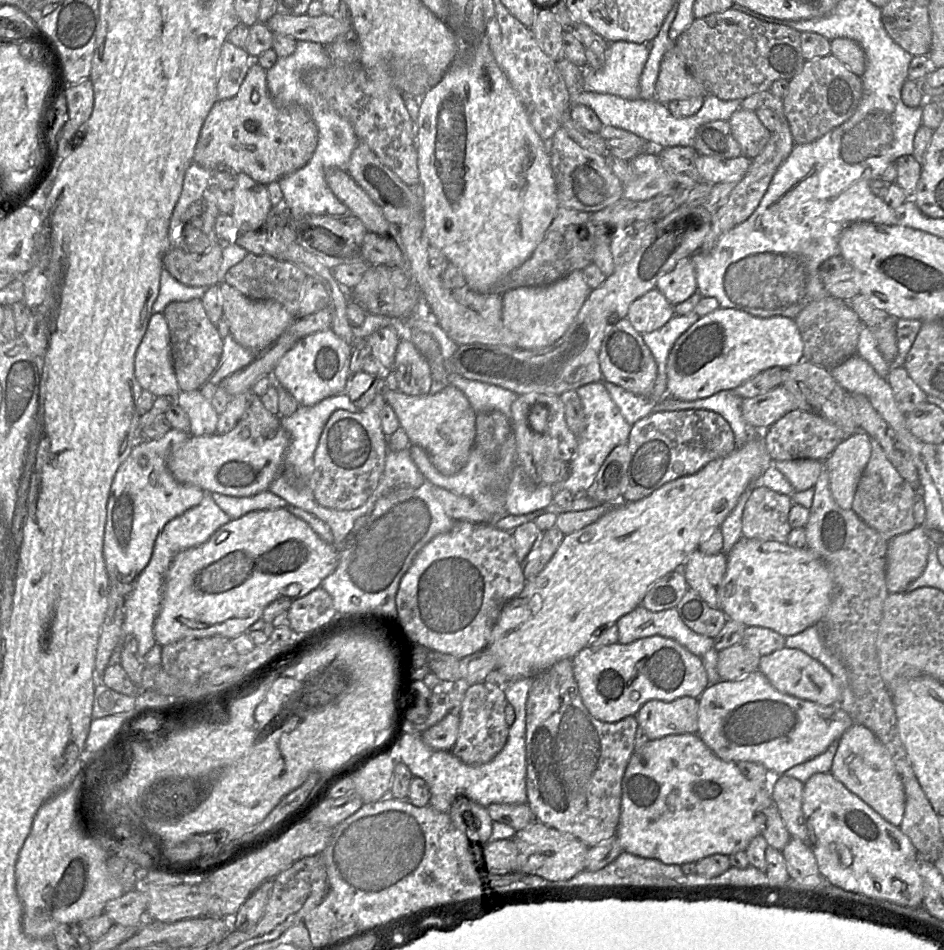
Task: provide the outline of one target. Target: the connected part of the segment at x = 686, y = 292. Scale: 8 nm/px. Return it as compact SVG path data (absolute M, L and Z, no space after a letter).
M691 257L680 259L672 270L658 279L656 288L673 305L691 297L698 290L695 267Z

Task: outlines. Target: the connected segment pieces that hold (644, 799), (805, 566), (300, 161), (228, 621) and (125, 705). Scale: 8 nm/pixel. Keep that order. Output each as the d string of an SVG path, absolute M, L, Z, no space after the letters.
M697 734L668 735L656 740L649 740L638 752L633 752L622 778L621 814L616 836L623 851L644 857L657 859L665 864L697 863L713 854L731 855L745 851L751 840L763 830L763 811L774 805L770 785L758 785L746 779L737 764L719 758Z
M741 537L727 554L727 568L719 587L721 610L728 619L745 626L771 629L784 637L815 625L829 607L834 591L833 576L824 562L808 547L793 548L787 543Z
M254 60L238 93L232 98L218 99L212 106L202 125L193 161L208 170L228 167L235 174L244 173L267 186L305 166L317 143L318 128L308 111L298 104L276 103L268 90L266 70Z
M286 508L251 511L240 518L232 519L215 531L203 544L181 551L173 558L165 577L161 606L154 623L153 631L156 644L164 647L184 639L198 639L213 636L222 636L228 639L236 638L246 633L250 626L262 617L265 608L270 603L280 598L288 598L293 601L304 597L319 587L320 583L334 572L337 565L338 555L333 545L322 540L308 524L290 514Z
M105 685L95 687L92 720L135 711L136 697L117 693Z

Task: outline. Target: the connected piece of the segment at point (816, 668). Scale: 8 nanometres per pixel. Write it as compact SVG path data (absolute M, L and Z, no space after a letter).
M784 647L760 658L758 670L779 692L822 706L837 705L840 687L832 674L819 661L801 650Z

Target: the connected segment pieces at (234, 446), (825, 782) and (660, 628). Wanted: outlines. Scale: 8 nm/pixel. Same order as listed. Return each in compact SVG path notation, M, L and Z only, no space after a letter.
M251 392L244 415L231 431L225 434L216 432L211 435L189 436L186 441L173 448L167 465L174 478L182 484L197 486L209 493L247 497L268 490L271 482L281 473L288 445L289 437L281 426L280 416L271 414L260 397Z
M831 772L816 773L804 783L802 810L819 873L830 883L901 906L922 905L923 881L917 870L919 853L909 837L848 790Z
M642 605L616 621L618 643L630 644L638 639L659 635L673 639L692 654L702 657L713 648L713 638L692 631L675 608L653 612Z

